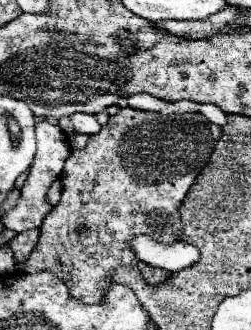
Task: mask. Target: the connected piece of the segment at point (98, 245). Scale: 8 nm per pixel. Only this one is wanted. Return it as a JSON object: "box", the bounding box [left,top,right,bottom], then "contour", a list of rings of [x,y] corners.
{"box":[18,107,222,303],"contour":[[[120,107],[116,115],[102,125],[100,133],[90,135],[88,145],[84,149],[76,149],[70,153],[64,165],[62,181],[62,199],[60,203],[46,215],[40,227],[40,239],[34,247],[32,255],[24,265],[18,265],[24,273],[40,273],[48,271],[56,275],[68,287],[70,295],[82,303],[102,303],[108,289],[114,285],[112,271],[120,267],[136,269],[146,285],[160,285],[168,281],[172,273],[162,273],[162,269],[150,269],[150,265],[142,265],[134,257],[134,249],[130,249],[130,241],[136,235],[148,235],[150,229],[170,229],[172,237],[178,241],[182,235],[182,219],[180,205],[190,191],[194,179],[210,159],[214,145],[222,133],[222,127],[206,121],[200,113],[180,113],[180,115],[162,115],[150,113],[142,109]]]}

